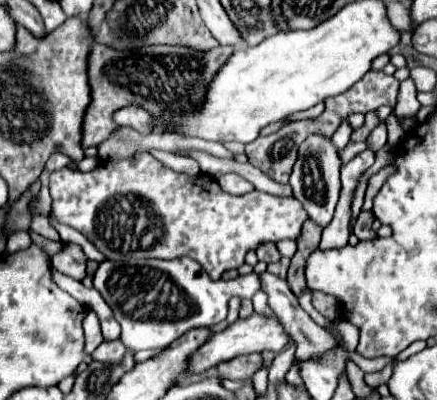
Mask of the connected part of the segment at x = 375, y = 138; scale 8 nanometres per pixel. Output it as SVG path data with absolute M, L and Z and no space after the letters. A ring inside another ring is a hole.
M381 124L379 128L375 128L375 130L371 132L369 140L365 140L365 144L367 144L367 148L371 148L373 152L381 150L381 148L387 144L387 128L385 128L385 124Z

